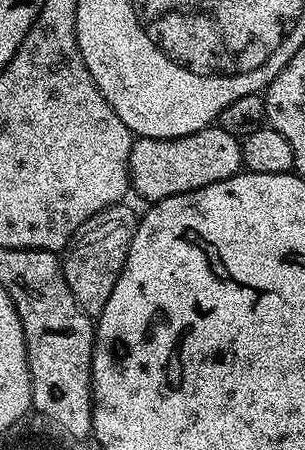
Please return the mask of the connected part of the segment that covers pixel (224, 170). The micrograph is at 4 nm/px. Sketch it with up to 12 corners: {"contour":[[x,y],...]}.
{"contour":[[220,126],[134,139],[129,183],[145,202],[211,186],[242,168]]}

